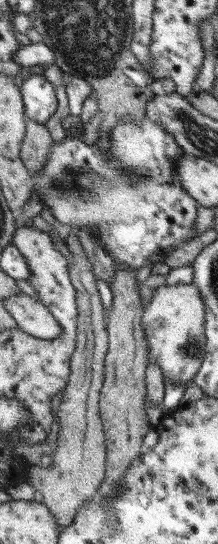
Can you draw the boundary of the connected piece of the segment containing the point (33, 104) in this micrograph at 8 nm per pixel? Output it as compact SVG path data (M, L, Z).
M43 74L30 75L23 82L21 88L28 119L45 124L58 109L54 85Z

